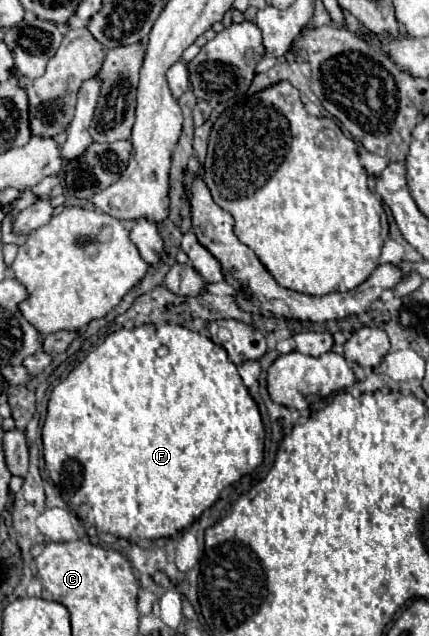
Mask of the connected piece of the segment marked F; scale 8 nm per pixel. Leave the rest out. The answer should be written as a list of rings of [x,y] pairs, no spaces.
[[[145,324],[133,330],[121,328],[109,334],[103,344],[91,350],[87,358],[53,388],[47,404],[47,418],[42,426],[45,464],[63,500],[71,506],[71,510],[81,518],[85,526],[95,526],[99,532],[109,532],[129,542],[135,542],[135,538],[157,540],[163,536],[175,536],[179,530],[191,526],[207,508],[215,504],[223,488],[235,484],[245,474],[251,474],[263,462],[263,442],[265,426],[259,408],[251,398],[249,390],[245,388],[235,364],[225,354],[225,348],[217,346],[215,342],[211,342],[211,338],[199,332],[193,332],[177,324]]]

